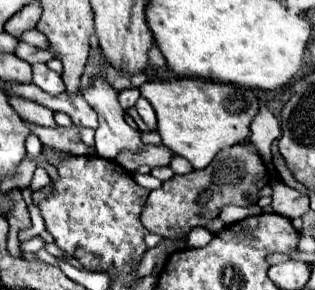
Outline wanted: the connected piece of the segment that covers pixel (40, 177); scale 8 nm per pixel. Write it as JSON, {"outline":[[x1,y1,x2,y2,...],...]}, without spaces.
{"outline":[[38,167,34,172,34,175,29,187,32,191,36,191,48,185,49,183,51,183,51,179,47,174,46,170,42,167]]}

